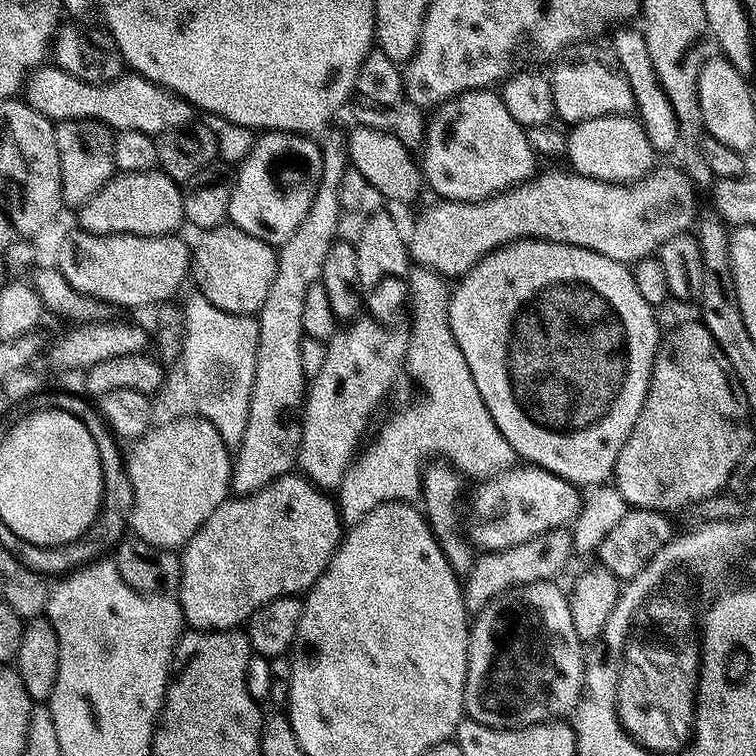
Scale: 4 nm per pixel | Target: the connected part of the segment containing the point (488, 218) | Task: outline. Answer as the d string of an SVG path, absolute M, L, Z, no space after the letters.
M653 167L648 175L632 184L602 182L579 176L571 170L541 171L523 184L508 188L488 200L440 200L417 218L416 225L412 228L412 236L410 232L407 237L411 263L434 270L445 278L459 278L470 271L483 256L489 256L506 244L515 244L517 240L551 240L553 244L572 244L576 248L585 248L621 262L635 262L651 257L670 238L685 235L698 220L698 189L692 179L679 167L660 167Z

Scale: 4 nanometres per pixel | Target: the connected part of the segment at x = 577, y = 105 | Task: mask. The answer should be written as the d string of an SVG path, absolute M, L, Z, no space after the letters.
M581 42L571 49L572 56L565 55L560 65L550 72L552 101L557 117L575 126L590 118L603 116L626 116L635 109L634 92L620 65L615 62L607 64L596 57L596 48L592 42Z

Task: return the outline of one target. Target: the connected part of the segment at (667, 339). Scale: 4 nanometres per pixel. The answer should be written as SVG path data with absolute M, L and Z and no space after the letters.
M695 323L684 324L681 328L674 329L669 336L667 333L661 339L656 350L656 360L652 364L652 377L650 378L648 393L644 399L642 410L638 414L638 422L634 422L634 430L630 430L630 434L616 459L614 483L616 489L622 494L622 498L626 498L626 502L632 508L645 508L655 512L673 514L672 512L678 511L679 508L688 508L691 504L692 507L699 506L704 500L721 495L727 489L728 479L734 470L734 466L738 466L738 458L742 458L742 454L750 447L751 440L748 439L751 438L752 432L748 429L748 423L750 423L748 405L744 403L744 397L740 394L740 386L736 383L736 376L732 373L730 362L726 358L726 354L722 354L718 342L714 342L710 330L706 330L703 323Z

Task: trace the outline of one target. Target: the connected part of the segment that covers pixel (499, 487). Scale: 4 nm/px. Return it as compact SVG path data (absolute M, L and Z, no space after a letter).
M535 466L510 467L475 487L472 505L466 508L466 536L477 549L489 552L530 542L530 538L555 528L568 528L580 513L582 503L582 492L577 485Z

